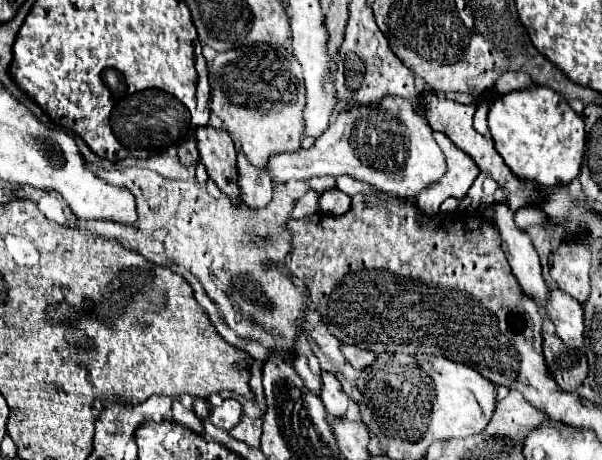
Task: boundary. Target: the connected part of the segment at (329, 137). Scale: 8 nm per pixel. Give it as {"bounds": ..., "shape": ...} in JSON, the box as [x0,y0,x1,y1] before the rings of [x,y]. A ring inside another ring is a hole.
{"bounds":[265,97,447,197],"shape":[[[385,97],[371,107],[337,111],[329,129],[313,147],[295,153],[275,153],[271,161],[267,161],[265,171],[275,183],[349,175],[391,197],[417,197],[447,171],[445,155],[431,133],[429,123],[415,111],[413,103],[401,97]]]}

